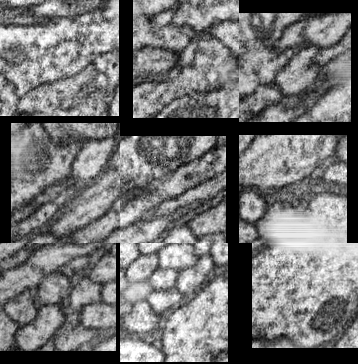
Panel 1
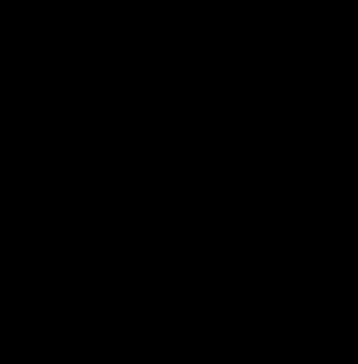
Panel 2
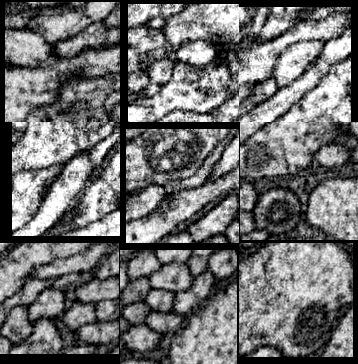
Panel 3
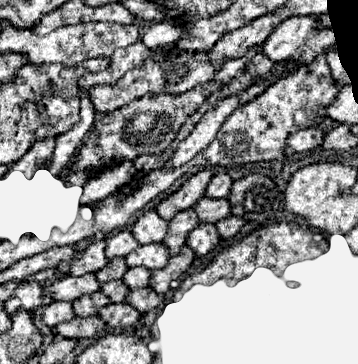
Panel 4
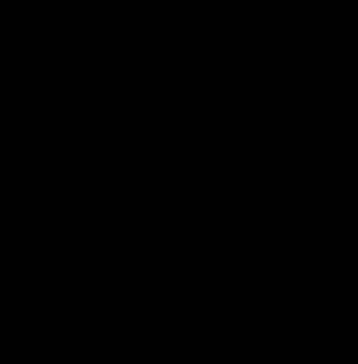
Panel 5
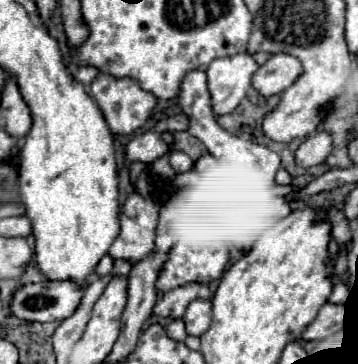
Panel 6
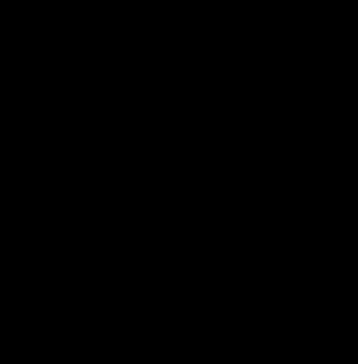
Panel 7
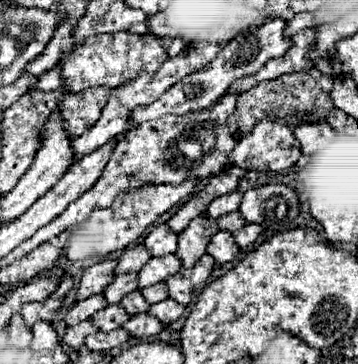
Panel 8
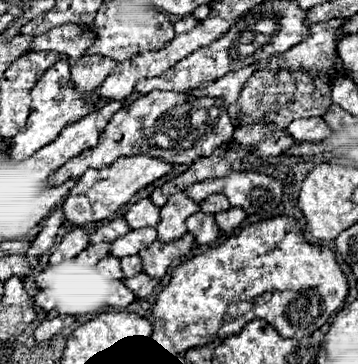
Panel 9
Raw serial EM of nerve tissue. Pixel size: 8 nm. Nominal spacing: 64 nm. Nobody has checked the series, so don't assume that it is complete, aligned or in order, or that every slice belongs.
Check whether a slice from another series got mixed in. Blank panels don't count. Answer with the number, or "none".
6

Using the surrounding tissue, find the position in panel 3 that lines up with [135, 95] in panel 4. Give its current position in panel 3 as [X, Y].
[164, 114]

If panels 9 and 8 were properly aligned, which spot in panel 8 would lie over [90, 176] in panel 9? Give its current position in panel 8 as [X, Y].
[100, 209]

